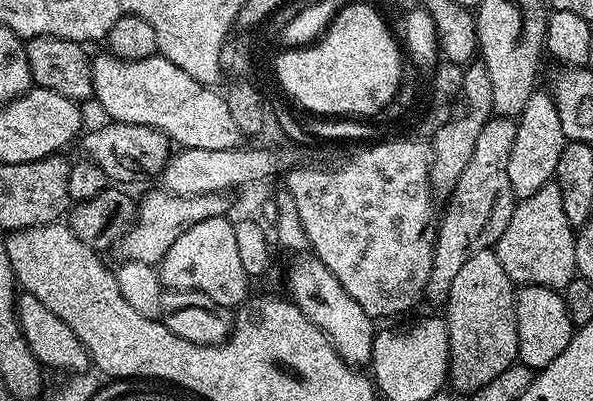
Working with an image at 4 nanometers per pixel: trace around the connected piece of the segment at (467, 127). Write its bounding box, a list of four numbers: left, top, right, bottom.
[429,60,494,196]

